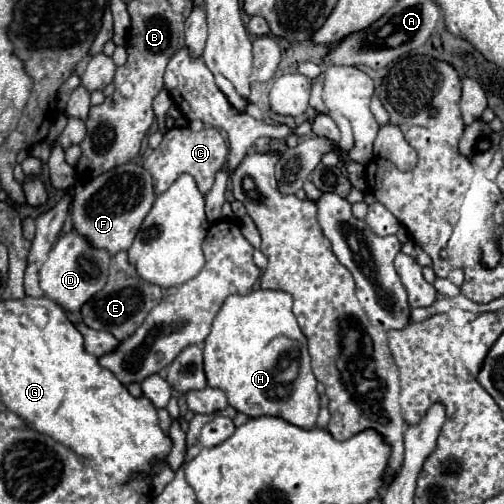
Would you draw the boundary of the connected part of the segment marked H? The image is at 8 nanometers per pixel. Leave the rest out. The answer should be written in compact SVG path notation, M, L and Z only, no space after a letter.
M253 290L247 296L229 296L205 340L203 366L207 384L223 390L237 412L251 418L277 416L311 430L319 414L317 380L311 372L307 340L297 326L291 304L291 296L281 290Z

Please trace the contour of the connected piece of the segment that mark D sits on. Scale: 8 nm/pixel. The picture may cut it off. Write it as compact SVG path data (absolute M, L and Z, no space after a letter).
M67 232L57 238L53 250L39 269L41 290L65 310L79 310L93 294L97 294L105 286L109 262L111 256L105 248L95 248L85 236L77 232Z

